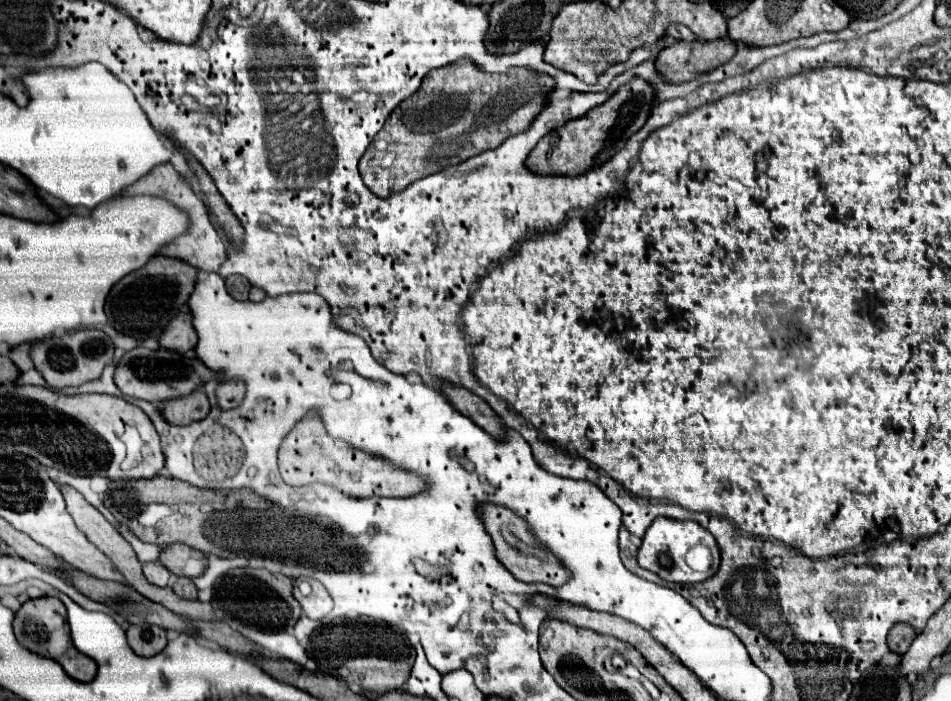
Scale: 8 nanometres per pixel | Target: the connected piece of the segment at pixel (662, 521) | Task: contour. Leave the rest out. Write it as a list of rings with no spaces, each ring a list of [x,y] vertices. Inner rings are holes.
[[[659,516],[653,520],[653,524],[647,528],[645,536],[643,536],[643,544],[639,548],[639,564],[651,572],[655,572],[657,576],[661,576],[667,582],[681,582],[681,584],[693,584],[693,582],[701,582],[709,576],[713,576],[717,572],[719,566],[719,548],[715,538],[697,522],[693,520],[673,520],[667,516]],[[697,544],[705,544],[715,560],[715,570],[707,570],[707,572],[693,572],[687,564],[685,564],[685,554],[689,548],[697,546]]]

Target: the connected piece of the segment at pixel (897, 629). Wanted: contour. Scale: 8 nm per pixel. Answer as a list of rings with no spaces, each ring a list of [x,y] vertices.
[[[895,624],[891,630],[889,630],[889,636],[887,636],[887,642],[889,642],[889,648],[897,654],[905,654],[911,646],[911,642],[915,640],[917,632],[915,628],[911,628],[909,624]]]

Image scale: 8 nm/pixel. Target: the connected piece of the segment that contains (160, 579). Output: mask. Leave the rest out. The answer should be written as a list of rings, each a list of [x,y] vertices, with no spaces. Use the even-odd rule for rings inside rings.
[[[149,562],[149,564],[143,564],[143,574],[145,574],[145,578],[147,578],[151,584],[155,584],[155,586],[167,586],[171,572],[169,572],[165,566],[161,566],[161,564],[153,564],[153,562]],[[149,564],[151,564],[151,568],[145,568],[145,566],[149,566]]]

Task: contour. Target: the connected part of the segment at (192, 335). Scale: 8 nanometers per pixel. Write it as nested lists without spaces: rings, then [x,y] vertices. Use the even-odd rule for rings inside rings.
[[[179,312],[161,334],[163,348],[175,348],[175,352],[187,352],[197,344],[197,332],[193,328],[191,312]]]

